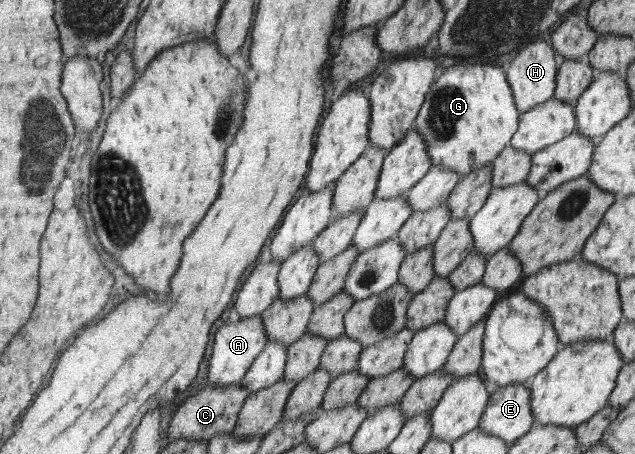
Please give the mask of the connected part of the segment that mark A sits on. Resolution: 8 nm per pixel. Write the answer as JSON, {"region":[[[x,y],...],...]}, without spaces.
{"region":[[[263,316],[240,319],[236,324],[226,322],[220,326],[214,336],[214,346],[207,368],[209,384],[233,386],[242,382],[267,345],[269,345],[269,332],[266,331]]]}

